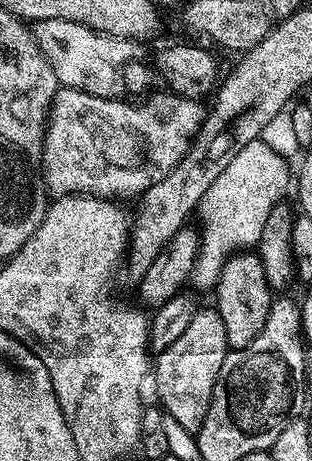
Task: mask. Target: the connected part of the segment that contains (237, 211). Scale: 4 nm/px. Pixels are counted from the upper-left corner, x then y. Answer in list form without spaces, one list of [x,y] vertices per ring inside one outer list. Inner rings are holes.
[[[259,138],[250,141],[242,149],[236,151],[234,161],[230,161],[230,165],[226,165],[226,169],[222,169],[222,173],[215,178],[214,183],[210,185],[210,189],[206,189],[206,195],[202,197],[200,201],[200,206],[198,208],[198,219],[200,217],[200,227],[198,226],[198,250],[196,252],[196,263],[192,266],[192,276],[190,278],[191,286],[208,287],[208,289],[215,288],[218,277],[226,265],[226,261],[232,255],[247,252],[249,249],[255,248],[257,244],[259,244],[262,235],[262,225],[266,223],[266,217],[270,215],[276,203],[283,198],[282,191],[286,190],[287,187],[289,190],[290,179],[288,183],[288,165],[290,165],[290,163],[287,158],[279,156],[278,153],[274,153],[274,150],[270,149],[270,146],[264,144]]]

